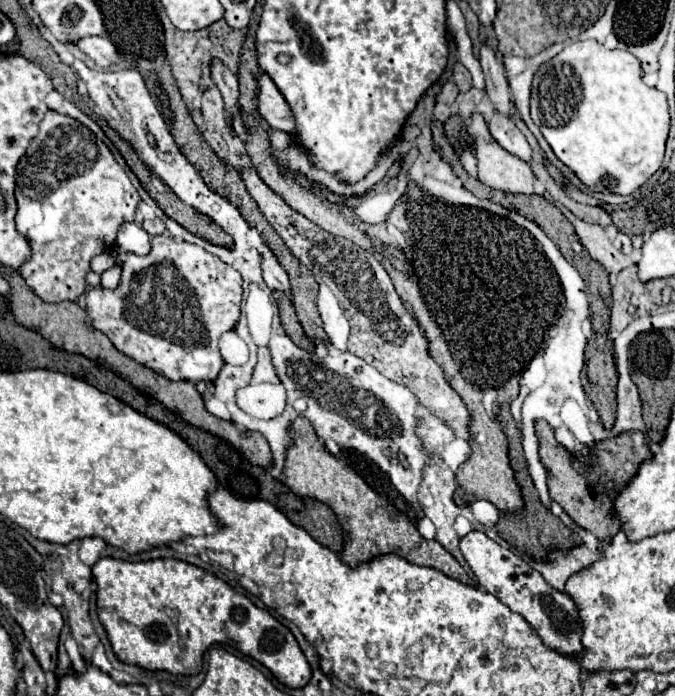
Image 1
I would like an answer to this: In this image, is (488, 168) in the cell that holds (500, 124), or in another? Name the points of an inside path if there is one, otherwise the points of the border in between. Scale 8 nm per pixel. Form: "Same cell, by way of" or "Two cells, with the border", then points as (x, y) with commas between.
Two cells, with the border (488, 124), (491, 136), (507, 152), (530, 163)

